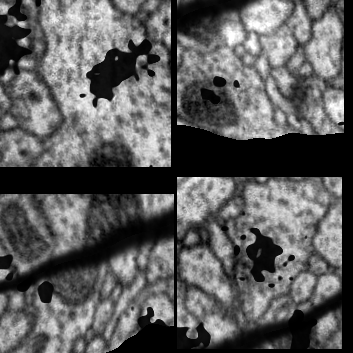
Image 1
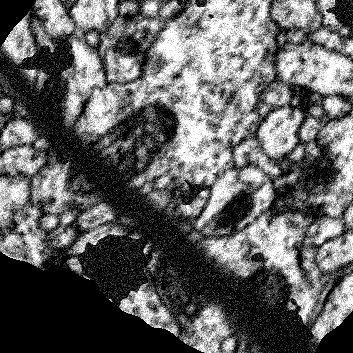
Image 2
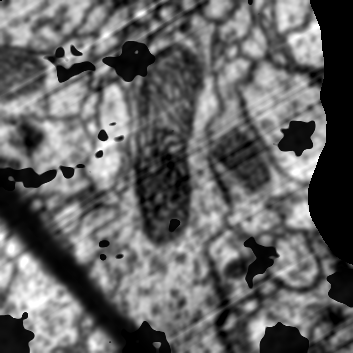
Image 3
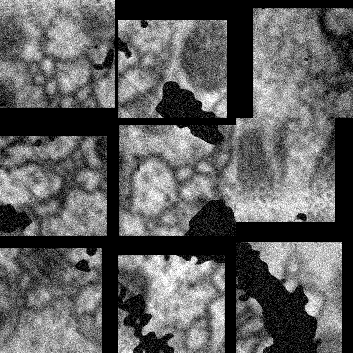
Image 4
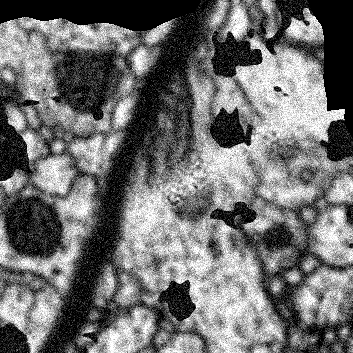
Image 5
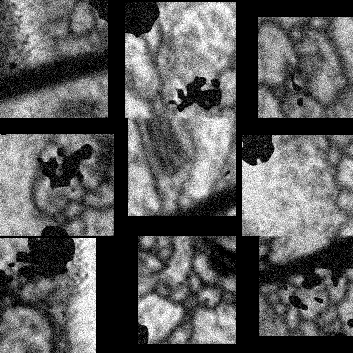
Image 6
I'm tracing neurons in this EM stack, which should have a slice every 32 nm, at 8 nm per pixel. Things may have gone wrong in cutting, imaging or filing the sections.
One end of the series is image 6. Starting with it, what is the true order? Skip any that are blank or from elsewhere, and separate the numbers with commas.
6, 1, 4, 3, 2, 5

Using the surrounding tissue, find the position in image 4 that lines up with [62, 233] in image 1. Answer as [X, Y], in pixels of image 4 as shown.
[290, 175]

